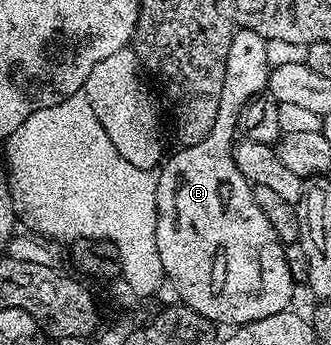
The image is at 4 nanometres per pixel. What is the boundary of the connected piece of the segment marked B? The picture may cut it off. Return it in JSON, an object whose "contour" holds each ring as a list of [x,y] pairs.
{"contour":[[[239,28],[232,33],[229,56],[225,60],[225,84],[221,84],[221,108],[217,108],[217,120],[213,120],[209,136],[192,146],[176,149],[176,154],[172,158],[170,155],[157,170],[155,239],[166,281],[175,285],[185,305],[226,328],[248,326],[250,322],[265,320],[265,316],[288,309],[297,286],[289,272],[284,243],[280,242],[277,232],[273,232],[273,224],[265,220],[265,212],[257,208],[254,189],[247,178],[241,176],[233,149],[241,108],[250,98],[267,90],[267,78],[273,69],[273,62],[267,57],[267,39],[257,36],[257,32]]]}

